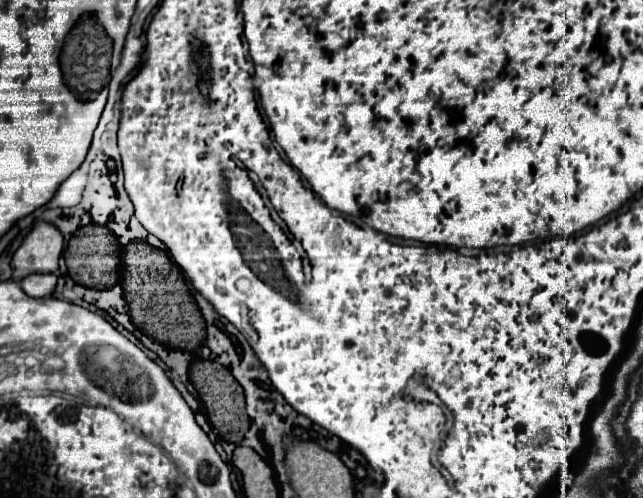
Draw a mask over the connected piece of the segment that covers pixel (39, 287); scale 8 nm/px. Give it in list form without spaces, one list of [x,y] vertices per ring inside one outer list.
[[[30,274],[26,280],[20,282],[22,290],[32,298],[50,296],[56,288],[56,274]]]

